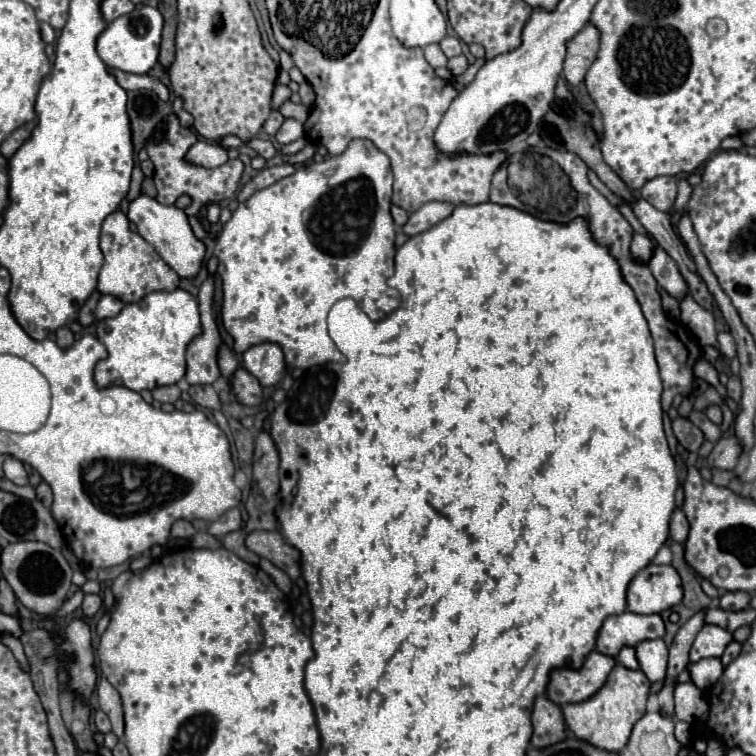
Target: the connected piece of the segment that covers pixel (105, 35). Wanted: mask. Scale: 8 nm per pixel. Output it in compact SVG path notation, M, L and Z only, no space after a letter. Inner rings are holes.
M138 6L126 16L106 24L96 40L96 50L102 62L110 68L118 68L130 74L146 74L158 62L158 46L162 34L162 14L152 6Z

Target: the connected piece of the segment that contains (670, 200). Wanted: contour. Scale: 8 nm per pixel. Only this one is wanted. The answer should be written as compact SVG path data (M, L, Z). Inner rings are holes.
M658 176L654 180L648 180L640 188L640 198L644 198L662 212L668 212L676 200L676 178Z

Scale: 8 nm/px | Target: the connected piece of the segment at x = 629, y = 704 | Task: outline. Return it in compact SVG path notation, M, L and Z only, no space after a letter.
M616 664L606 684L592 698L578 704L562 706L562 714L574 738L586 740L588 744L594 744L596 748L618 754L626 748L630 740L630 732L634 724L638 722L638 716L646 712L648 696L650 696L650 682L644 676L644 672L642 670L630 672L630 668L622 668L622 664Z

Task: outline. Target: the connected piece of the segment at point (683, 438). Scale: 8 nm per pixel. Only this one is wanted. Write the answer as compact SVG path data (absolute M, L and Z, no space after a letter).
M680 416L674 418L672 430L674 430L674 436L678 438L678 442L690 452L696 452L700 448L700 444L704 442L704 434L686 418L680 418Z

